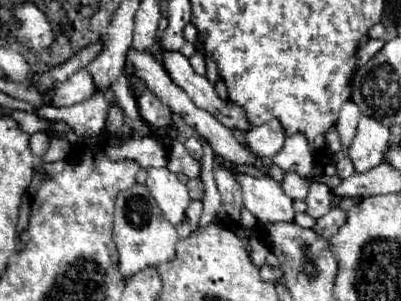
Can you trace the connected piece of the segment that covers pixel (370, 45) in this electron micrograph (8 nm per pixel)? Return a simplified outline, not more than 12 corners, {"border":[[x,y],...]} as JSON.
{"border":[[367,39],[357,51],[359,65],[367,63],[383,41]]}

